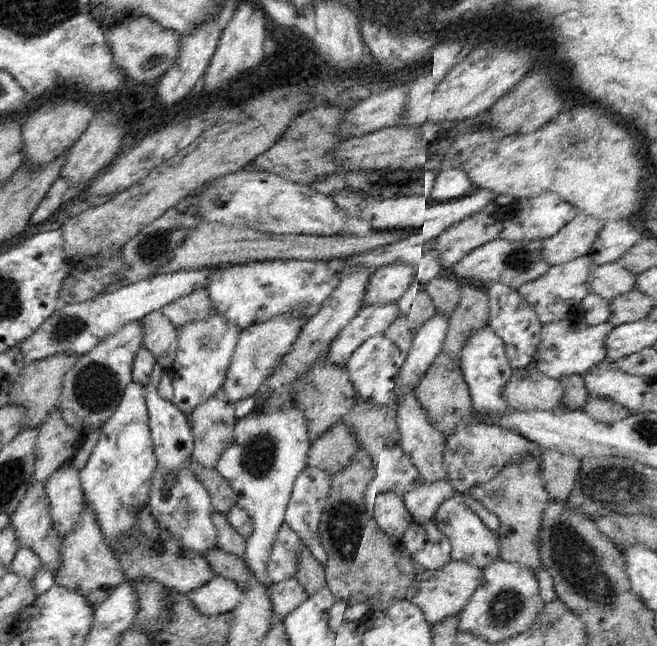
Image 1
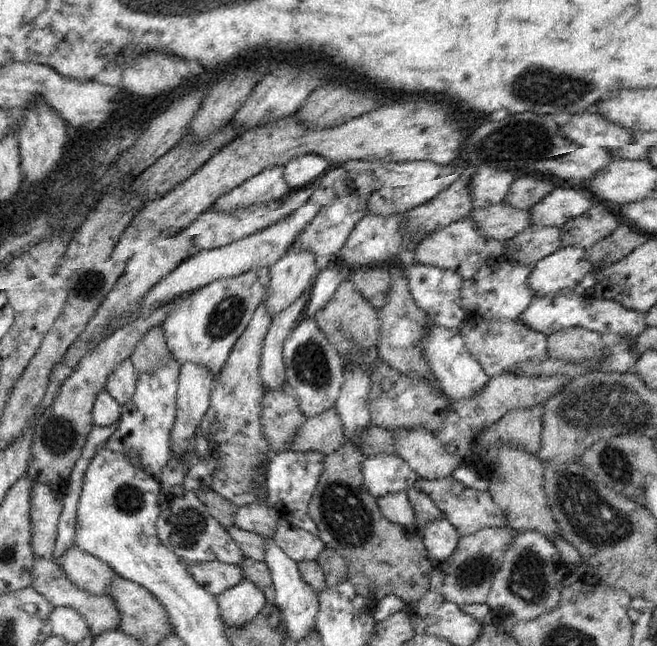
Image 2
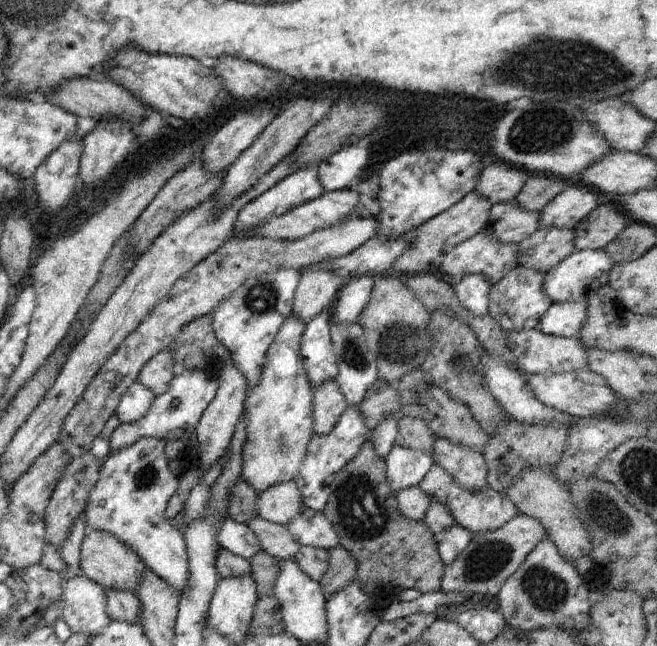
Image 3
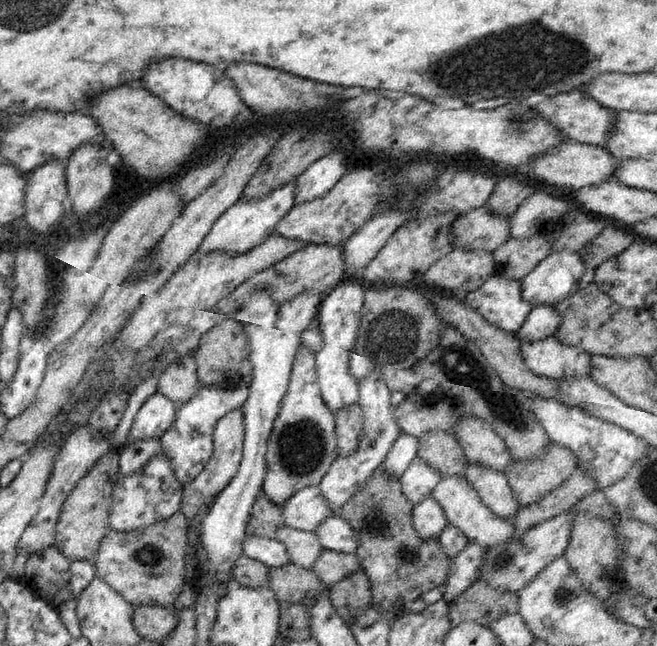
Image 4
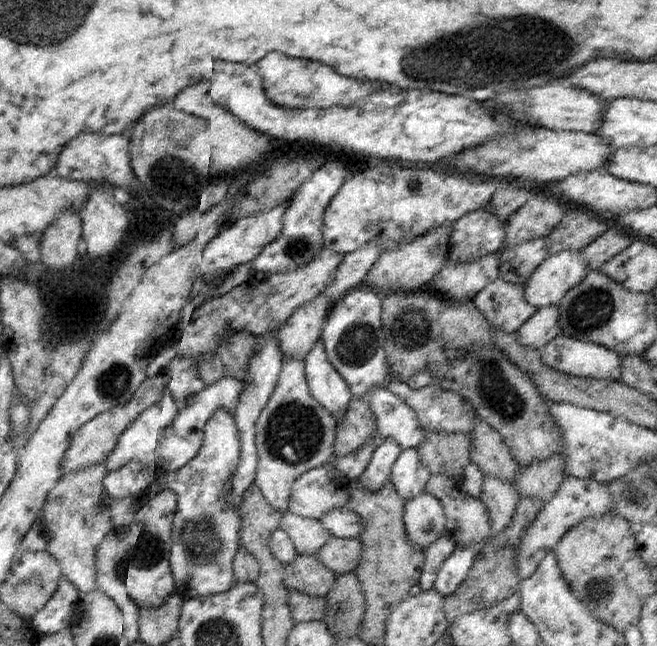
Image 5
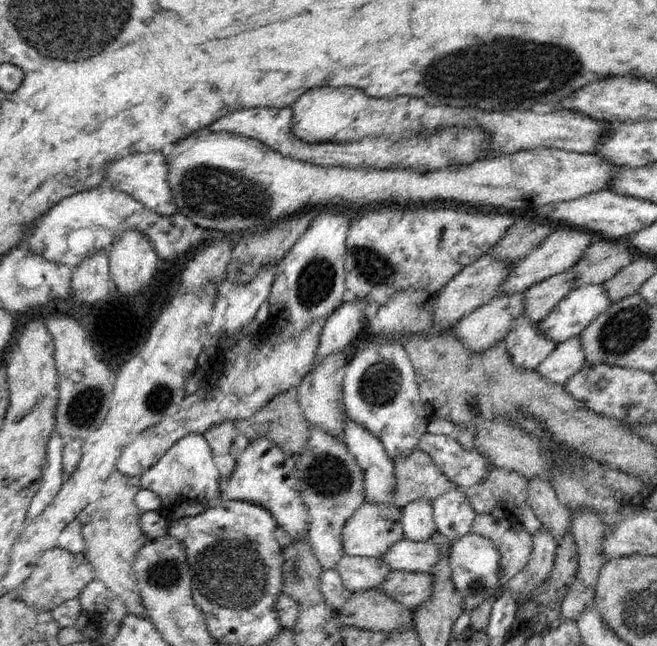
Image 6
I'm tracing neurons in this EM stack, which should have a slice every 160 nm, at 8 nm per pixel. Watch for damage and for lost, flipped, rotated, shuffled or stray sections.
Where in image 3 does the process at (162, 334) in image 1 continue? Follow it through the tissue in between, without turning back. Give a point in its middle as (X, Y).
(158, 374)

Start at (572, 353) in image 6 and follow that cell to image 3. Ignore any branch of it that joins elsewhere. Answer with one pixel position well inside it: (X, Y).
(561, 319)

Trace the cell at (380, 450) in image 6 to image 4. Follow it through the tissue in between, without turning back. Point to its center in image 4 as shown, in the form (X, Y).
(338, 389)

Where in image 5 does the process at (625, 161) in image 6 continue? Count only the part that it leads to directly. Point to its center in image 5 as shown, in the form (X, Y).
(627, 123)

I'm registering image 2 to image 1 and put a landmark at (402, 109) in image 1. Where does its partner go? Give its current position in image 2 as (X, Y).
(233, 70)

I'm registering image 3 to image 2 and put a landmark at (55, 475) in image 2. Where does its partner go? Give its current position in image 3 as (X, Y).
(69, 459)

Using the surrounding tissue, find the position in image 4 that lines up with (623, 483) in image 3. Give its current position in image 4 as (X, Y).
(635, 487)

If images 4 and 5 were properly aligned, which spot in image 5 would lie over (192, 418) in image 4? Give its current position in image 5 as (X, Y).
(181, 403)

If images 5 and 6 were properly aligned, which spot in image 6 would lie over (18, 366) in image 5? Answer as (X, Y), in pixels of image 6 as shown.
(68, 378)

